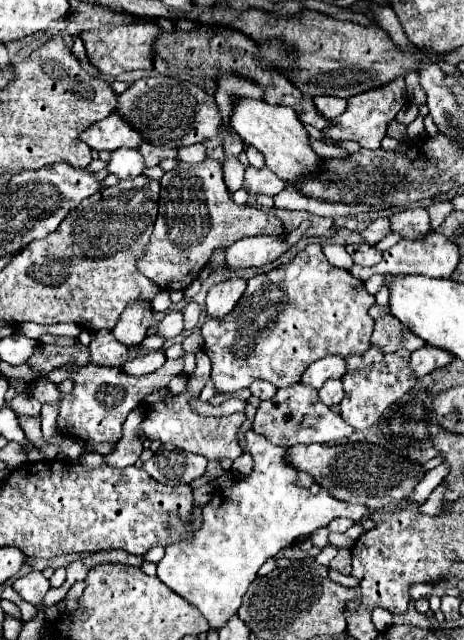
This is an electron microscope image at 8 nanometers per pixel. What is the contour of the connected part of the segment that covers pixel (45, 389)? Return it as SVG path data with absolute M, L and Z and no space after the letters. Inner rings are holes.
M40 380L38 384L34 384L32 394L40 402L54 402L54 400L58 400L58 388L56 388L56 384L52 384L48 380Z

